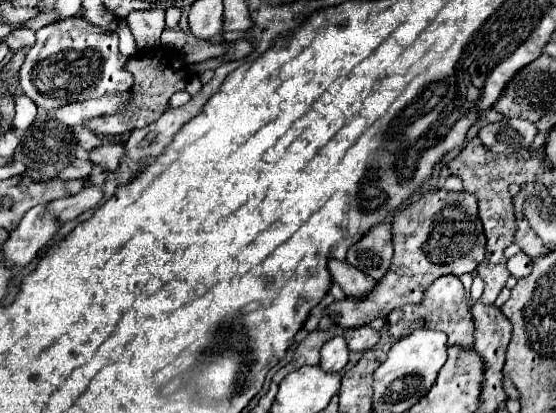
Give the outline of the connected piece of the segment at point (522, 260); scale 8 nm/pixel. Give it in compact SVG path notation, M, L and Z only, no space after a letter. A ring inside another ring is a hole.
M517 253L515 257L511 257L507 261L507 269L511 271L513 277L521 279L521 277L527 277L531 275L531 257L527 257L525 253Z

